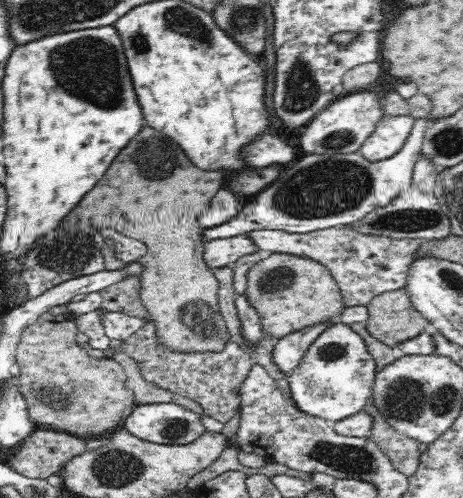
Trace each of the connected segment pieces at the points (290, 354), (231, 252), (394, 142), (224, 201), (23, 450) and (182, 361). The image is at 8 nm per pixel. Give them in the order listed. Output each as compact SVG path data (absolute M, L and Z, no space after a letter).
M337 318L328 319L279 338L276 346L274 346L272 356L280 371L289 377L292 370L298 367L302 361L308 348L312 346L312 342L335 322L337 322Z
M245 234L212 239L205 242L204 261L212 269L228 267L238 258L252 254L256 249L254 241Z
M386 115L368 136L366 142L360 146L360 154L369 162L378 162L391 158L404 146L412 128L415 118L410 115Z
M224 186L211 198L208 207L197 215L197 222L202 230L214 228L214 226L220 226L232 220L242 208L236 195Z
M38 430L23 442L6 464L18 474L46 479L60 474L72 457L86 450L82 438L59 431Z
M152 319L146 320L132 336L125 340L120 348L138 363L139 370L148 382L157 388L170 390L200 404L203 412L221 423L232 420L232 416L241 410L240 386L250 373L255 361L249 351L233 339L230 339L221 351L172 351L170 347L158 343L156 325Z

